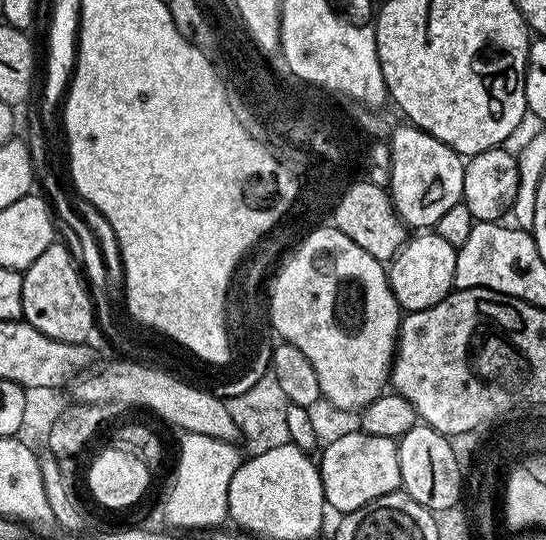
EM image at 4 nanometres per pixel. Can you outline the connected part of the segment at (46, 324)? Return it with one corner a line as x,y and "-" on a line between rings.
54,243
23,270
21,278
21,317
35,331
63,343
86,344
95,330
93,298
68,244

